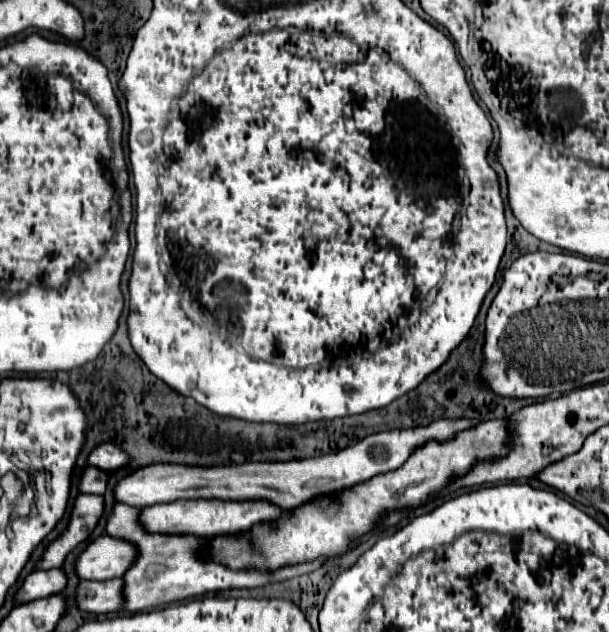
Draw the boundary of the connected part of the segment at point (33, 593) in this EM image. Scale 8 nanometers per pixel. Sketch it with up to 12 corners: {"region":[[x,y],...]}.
{"region":[[63,567],[33,571],[17,593],[17,601],[31,601],[63,591]]}

